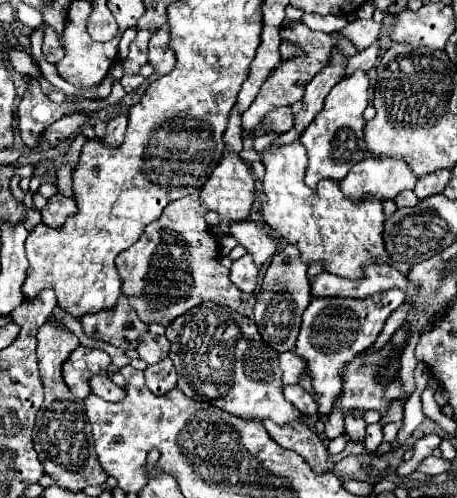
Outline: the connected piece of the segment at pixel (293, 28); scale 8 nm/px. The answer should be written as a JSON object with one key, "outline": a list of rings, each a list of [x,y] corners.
{"outline":[[[285,22],[283,28],[281,28],[281,38],[283,40],[293,40],[303,52],[307,52],[303,58],[295,58],[291,62],[281,62],[273,72],[271,76],[265,80],[265,84],[261,86],[255,102],[251,104],[251,108],[241,116],[241,122],[243,122],[243,128],[245,130],[251,130],[255,128],[263,116],[269,112],[269,110],[275,110],[279,106],[291,106],[295,102],[299,102],[303,98],[303,92],[305,92],[305,86],[315,78],[315,74],[319,70],[323,70],[323,64],[327,64],[327,58],[331,56],[331,46],[335,46],[335,38],[331,34],[325,34],[325,32],[313,32],[309,28],[305,28],[303,22]]]}

